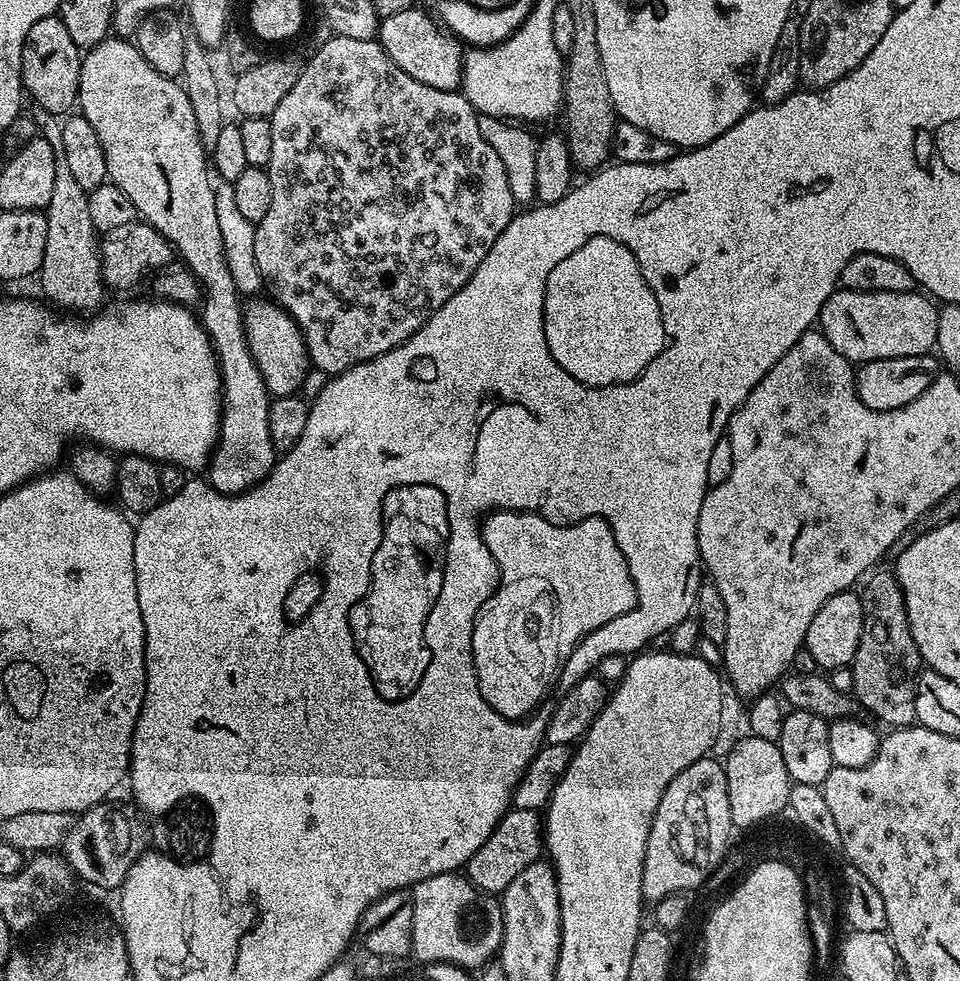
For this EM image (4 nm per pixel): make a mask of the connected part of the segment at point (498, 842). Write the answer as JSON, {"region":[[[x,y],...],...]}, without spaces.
{"region":[[[509,807],[508,813],[500,819],[498,826],[494,826],[490,838],[486,838],[486,842],[482,842],[482,846],[478,846],[478,850],[474,850],[469,858],[466,865],[468,881],[482,892],[503,894],[506,886],[510,886],[510,882],[514,882],[514,878],[518,878],[518,874],[522,874],[526,866],[541,859],[544,851],[544,821],[541,813]]]}

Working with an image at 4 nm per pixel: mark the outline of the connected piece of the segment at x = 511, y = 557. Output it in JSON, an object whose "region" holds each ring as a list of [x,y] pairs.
{"region":[[[493,510],[483,517],[480,537],[500,567],[500,585],[478,610],[472,635],[472,657],[482,698],[507,720],[522,720],[541,707],[552,683],[560,680],[566,658],[586,634],[614,622],[636,607],[636,587],[630,566],[614,538],[612,528],[600,516],[577,524],[552,524],[536,512]]]}

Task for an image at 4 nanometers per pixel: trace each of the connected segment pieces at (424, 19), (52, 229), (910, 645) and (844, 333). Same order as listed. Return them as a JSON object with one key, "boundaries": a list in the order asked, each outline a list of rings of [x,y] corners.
{"boundaries":[[[[413,6],[383,17],[378,24],[378,39],[386,54],[390,54],[410,78],[418,78],[418,82],[426,82],[426,86],[434,86],[434,90],[455,92],[460,88],[465,49],[461,41],[441,27],[423,7]]],[[[62,154],[55,158],[53,193],[44,213],[47,218],[46,247],[38,281],[45,296],[61,309],[97,311],[105,303],[106,293],[101,274],[98,233],[91,221],[88,193],[72,177]]],[[[876,570],[867,577],[863,585],[864,592],[860,596],[862,602],[862,614],[864,625],[862,626],[862,638],[858,642],[858,650],[851,662],[854,686],[852,692],[854,699],[861,709],[864,708],[872,716],[877,716],[884,724],[889,724],[889,729],[907,728],[916,724],[916,711],[914,710],[914,686],[916,675],[922,670],[920,651],[910,634],[910,622],[908,611],[904,605],[904,591],[896,581],[891,571],[880,572]]],[[[841,287],[826,298],[820,311],[818,330],[826,342],[830,342],[830,346],[842,354],[842,358],[859,366],[882,358],[929,355],[936,347],[939,317],[937,305],[916,290],[855,292]]]]}

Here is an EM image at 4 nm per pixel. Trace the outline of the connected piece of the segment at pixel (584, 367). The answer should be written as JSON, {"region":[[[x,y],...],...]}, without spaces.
{"region":[[[591,236],[547,275],[543,333],[558,366],[588,388],[628,384],[667,343],[656,292],[650,290],[637,259],[616,239]]]}

